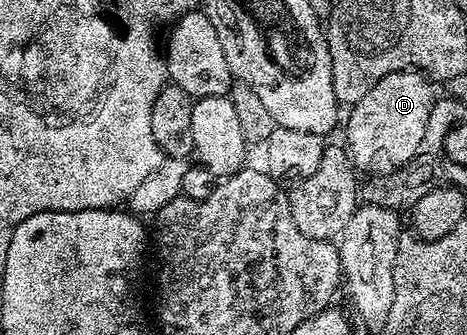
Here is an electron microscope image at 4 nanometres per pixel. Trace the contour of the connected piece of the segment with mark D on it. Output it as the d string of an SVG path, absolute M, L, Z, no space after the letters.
M416 70L387 74L379 78L359 102L351 105L349 117L343 120L346 140L343 147L358 173L395 172L418 159L427 134L427 118L431 118L435 103L429 84L432 84L430 77Z

